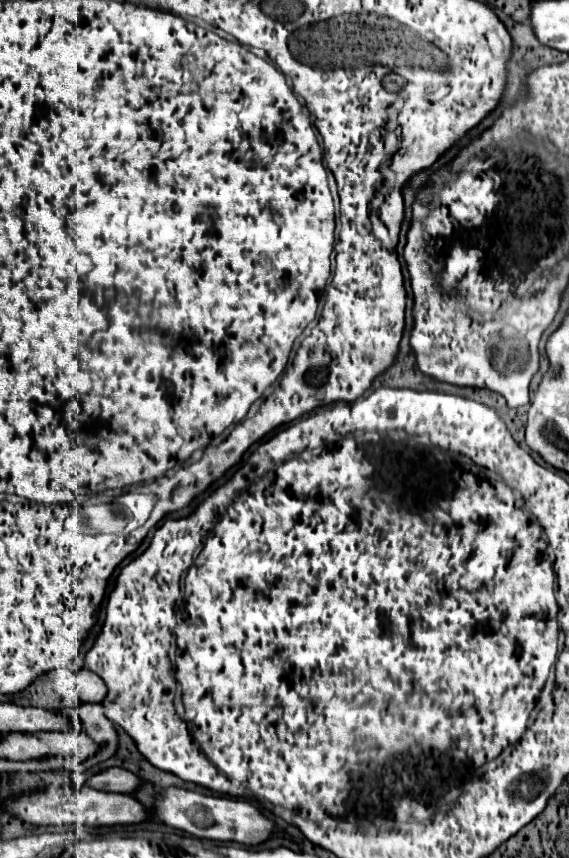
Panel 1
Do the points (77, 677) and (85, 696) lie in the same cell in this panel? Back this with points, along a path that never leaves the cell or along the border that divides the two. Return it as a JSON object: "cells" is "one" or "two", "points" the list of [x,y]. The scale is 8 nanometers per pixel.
{"cells":"one","points":[[86,686]]}

